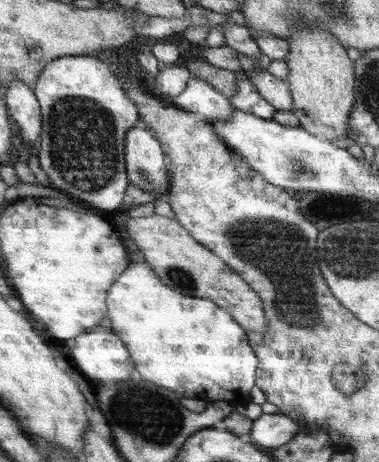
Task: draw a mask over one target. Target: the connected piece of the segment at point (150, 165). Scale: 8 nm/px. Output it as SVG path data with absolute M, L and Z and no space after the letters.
M138 125L126 135L126 162L127 172L130 175L132 184L141 188L146 197L155 194L153 198L158 198L161 190L169 189L169 173L167 173L167 158L161 142L151 131Z

